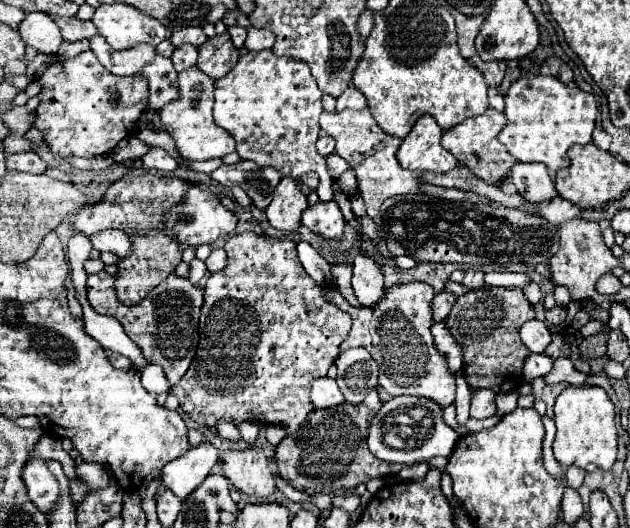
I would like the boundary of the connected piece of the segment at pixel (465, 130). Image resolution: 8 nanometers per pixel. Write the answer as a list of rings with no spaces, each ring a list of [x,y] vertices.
[[[487,108],[483,116],[475,116],[471,120],[465,120],[463,124],[447,130],[443,134],[443,148],[447,148],[461,164],[465,164],[477,178],[481,178],[487,184],[497,184],[499,180],[505,180],[511,174],[513,164],[517,162],[505,148],[499,144],[497,134],[503,130],[507,118],[503,112],[497,112],[493,108]]]

